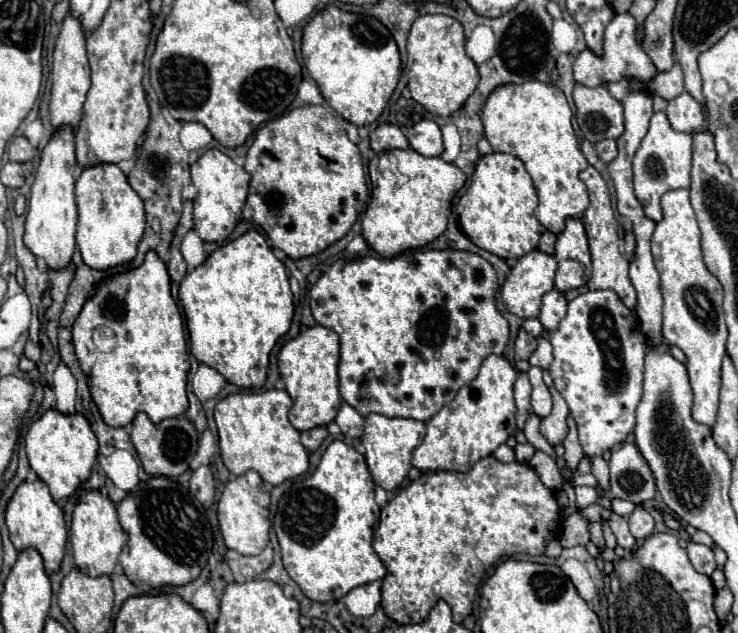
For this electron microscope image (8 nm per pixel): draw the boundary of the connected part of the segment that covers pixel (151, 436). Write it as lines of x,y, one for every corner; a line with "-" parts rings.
141,412
133,420
131,442
139,454
143,470
151,476
181,476
189,470
189,462
197,454
197,432
185,416
167,418
161,424
153,424
147,414

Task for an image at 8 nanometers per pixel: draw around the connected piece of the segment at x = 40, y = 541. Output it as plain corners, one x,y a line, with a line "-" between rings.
35,480
35,482
23,482
17,492
13,494
11,502
7,504
5,512
5,524
9,528
11,542
15,544
17,552
35,548
43,562
45,562
45,572
51,576
53,572
59,572
61,560
65,556
65,542
67,542
67,528
65,528
65,518
63,510
53,502
49,488
45,482

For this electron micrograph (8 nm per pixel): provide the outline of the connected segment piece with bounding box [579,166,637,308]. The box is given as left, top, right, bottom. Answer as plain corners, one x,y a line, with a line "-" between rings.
593,166
583,170
579,174
579,178
585,182
587,192
589,192
589,200
591,200
591,204
583,216
583,226
585,226
585,232
589,238
589,248
591,248
591,258
593,258
593,276
587,286
589,286
589,290
599,290
599,288
615,290
619,294
619,298
625,302
625,306
635,308
637,296
635,296
635,288
629,278
629,262
624,257
623,239
617,232
617,220
613,216
607,184

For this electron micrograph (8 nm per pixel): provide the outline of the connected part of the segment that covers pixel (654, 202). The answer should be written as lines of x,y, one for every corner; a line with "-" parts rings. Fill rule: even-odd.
655,112
649,122
649,130
641,140
641,146
633,158
633,184
635,196
643,206
643,212
649,220
659,222
663,218
659,200
667,190
689,188
691,174
691,154
693,154
693,136
681,134
669,126
665,112

